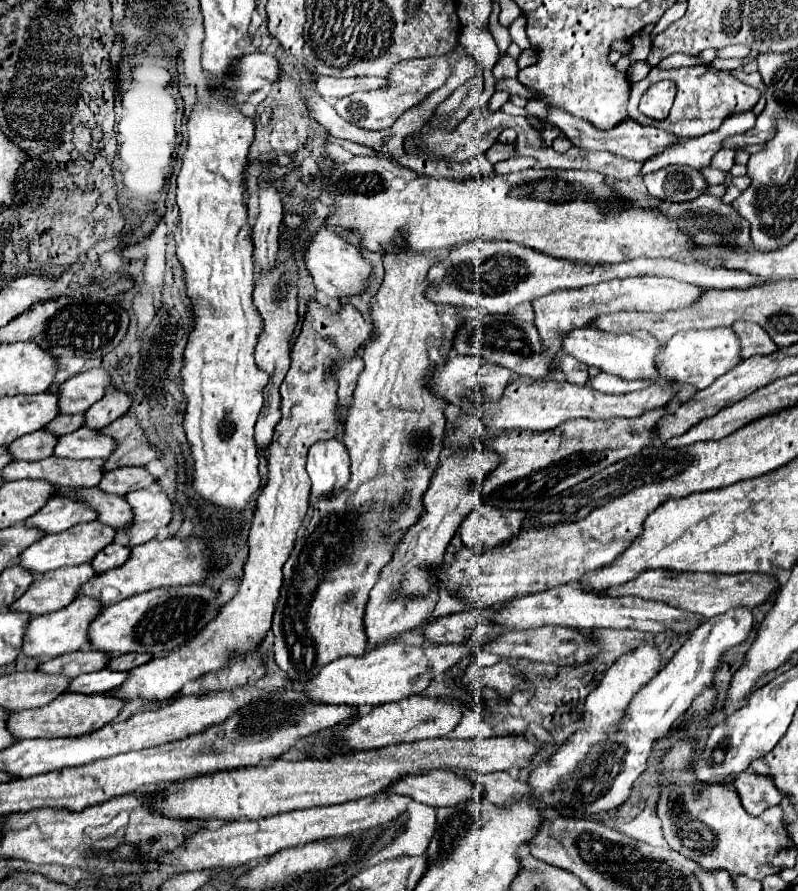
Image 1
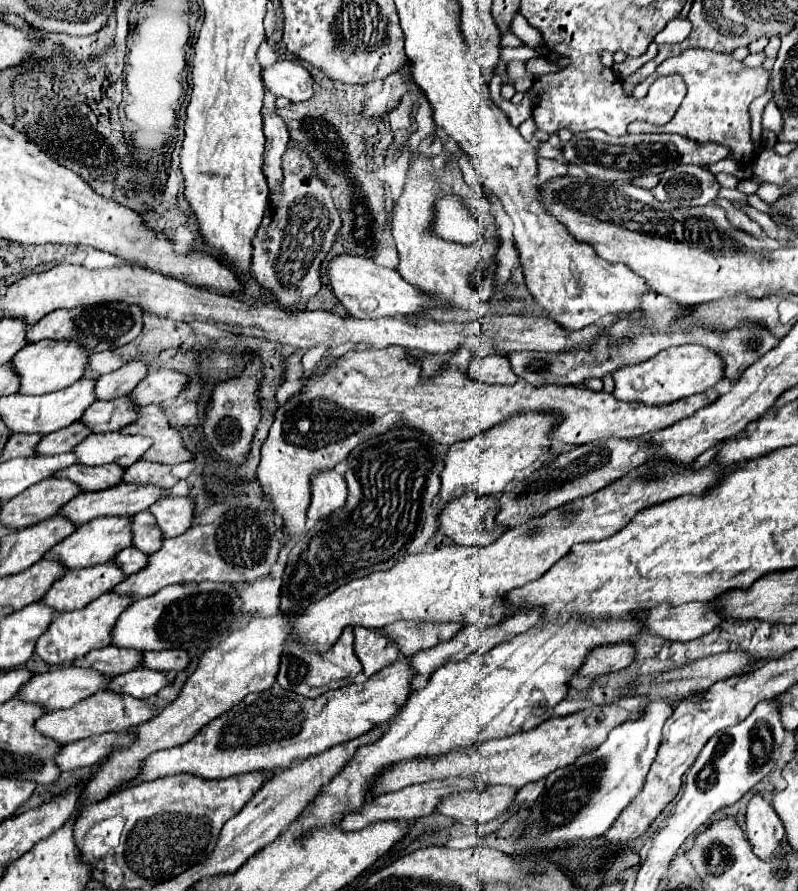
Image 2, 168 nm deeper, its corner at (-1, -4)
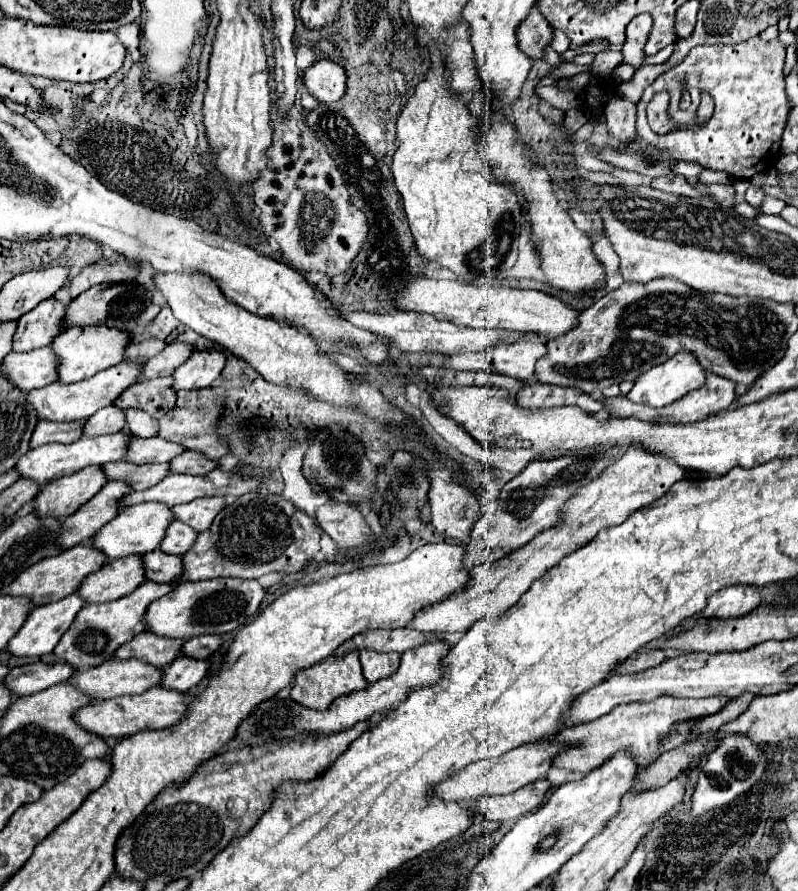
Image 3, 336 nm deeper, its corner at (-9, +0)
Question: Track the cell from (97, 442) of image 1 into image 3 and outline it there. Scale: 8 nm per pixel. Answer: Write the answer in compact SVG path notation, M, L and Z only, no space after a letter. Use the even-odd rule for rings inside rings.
M129 437L127 443L127 453L125 453L125 461L127 463L137 463L137 465L145 465L145 463L167 463L169 459L173 459L177 453L183 453L185 449L181 449L181 445L173 445L171 441L165 441L163 437Z

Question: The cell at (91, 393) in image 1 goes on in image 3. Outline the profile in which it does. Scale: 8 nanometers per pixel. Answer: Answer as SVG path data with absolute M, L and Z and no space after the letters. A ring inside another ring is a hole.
M169 343L161 353L157 353L155 357L149 357L141 365L139 381L155 379L155 377L169 377L173 369L177 369L177 365L181 365L181 361L185 361L189 355L191 355L191 345Z

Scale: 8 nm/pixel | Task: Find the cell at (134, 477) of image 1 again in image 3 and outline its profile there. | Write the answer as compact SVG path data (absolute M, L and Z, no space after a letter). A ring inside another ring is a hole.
M185 451L169 461L171 473L189 473L189 475L205 475L217 467L215 461L201 457L201 453Z

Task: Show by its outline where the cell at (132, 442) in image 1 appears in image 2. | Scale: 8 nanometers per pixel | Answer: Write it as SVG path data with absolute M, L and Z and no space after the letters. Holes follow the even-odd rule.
M145 405L141 407L139 421L127 425L121 429L121 433L127 435L149 435L153 437L153 447L143 455L147 461L161 461L169 465L177 465L183 461L191 461L193 453L187 451L187 447L181 441L181 435L177 433L175 425L169 423L167 415L163 413L161 405Z

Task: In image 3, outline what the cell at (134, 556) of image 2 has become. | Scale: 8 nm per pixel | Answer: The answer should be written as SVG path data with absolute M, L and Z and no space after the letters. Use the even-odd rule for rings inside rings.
M159 549L143 553L143 567L145 567L145 579L155 583L173 583L181 575L181 559L169 553L163 553Z

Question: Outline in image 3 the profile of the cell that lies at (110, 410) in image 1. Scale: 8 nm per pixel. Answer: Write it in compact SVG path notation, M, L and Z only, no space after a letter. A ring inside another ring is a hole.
M217 349L207 351L195 351L189 361L179 365L173 371L173 389L205 389L211 387L213 381L221 375L221 369L225 365L225 353Z

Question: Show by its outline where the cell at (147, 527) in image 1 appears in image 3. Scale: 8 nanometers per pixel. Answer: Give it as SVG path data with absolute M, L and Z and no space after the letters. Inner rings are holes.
M201 497L201 499L193 499L189 503L171 507L171 511L175 513L175 519L183 521L185 525L189 525L195 531L209 529L211 521L215 519L215 515L221 509L223 509L223 497Z

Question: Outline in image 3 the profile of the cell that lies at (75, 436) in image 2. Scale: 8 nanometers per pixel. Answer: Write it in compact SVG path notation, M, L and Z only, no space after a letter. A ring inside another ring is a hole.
M105 407L97 411L93 417L87 419L83 425L83 435L85 437L99 437L99 435L111 435L119 433L125 427L125 415L117 407Z

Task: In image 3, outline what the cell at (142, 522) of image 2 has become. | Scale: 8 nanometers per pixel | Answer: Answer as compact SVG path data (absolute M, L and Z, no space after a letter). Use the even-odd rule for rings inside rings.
M171 521L171 525L167 527L159 549L169 553L169 555L185 553L185 549L189 549L189 545L193 545L195 535L197 533L193 529L189 529L189 525L185 525L181 521Z

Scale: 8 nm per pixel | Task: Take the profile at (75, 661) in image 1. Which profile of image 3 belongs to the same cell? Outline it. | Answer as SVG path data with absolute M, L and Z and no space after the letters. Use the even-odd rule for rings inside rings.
M139 633L129 643L123 643L115 651L115 659L141 659L155 667L169 665L181 653L183 641L157 637L153 633Z

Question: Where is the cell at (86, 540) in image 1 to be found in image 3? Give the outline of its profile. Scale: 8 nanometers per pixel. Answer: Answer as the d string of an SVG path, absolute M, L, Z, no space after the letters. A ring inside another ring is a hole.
M141 503L141 505L125 507L119 511L119 515L113 521L103 525L87 543L91 543L97 551L101 551L107 559L141 555L141 553L147 553L159 547L161 537L165 535L165 529L171 519L175 519L171 509L161 503Z

